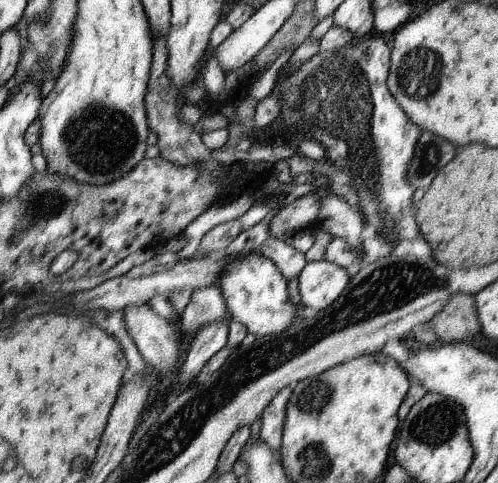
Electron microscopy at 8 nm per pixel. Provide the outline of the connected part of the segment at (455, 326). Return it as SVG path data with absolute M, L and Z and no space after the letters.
M454 294L448 304L429 322L441 344L464 344L482 334L475 295Z

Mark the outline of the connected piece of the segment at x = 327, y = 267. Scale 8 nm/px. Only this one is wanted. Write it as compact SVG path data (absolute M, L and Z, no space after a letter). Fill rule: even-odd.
M323 258L306 263L298 277L298 290L307 310L319 313L334 303L350 283L347 269Z

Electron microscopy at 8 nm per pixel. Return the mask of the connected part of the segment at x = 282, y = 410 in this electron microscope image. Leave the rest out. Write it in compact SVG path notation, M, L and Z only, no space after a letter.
M291 388L280 390L272 402L262 412L262 428L260 428L261 439L268 444L268 448L274 454L280 454L282 446L282 434L284 434L284 420L286 420L286 404L292 394Z

